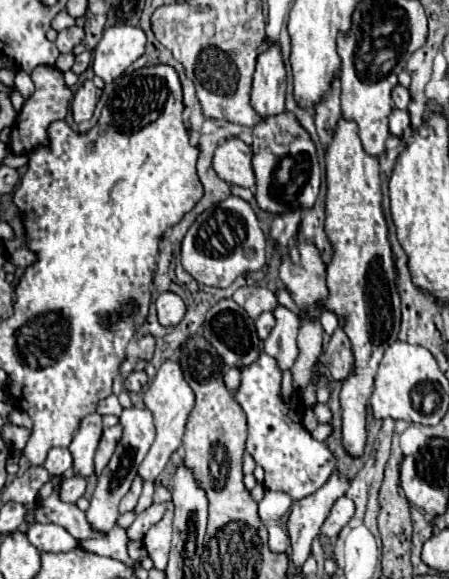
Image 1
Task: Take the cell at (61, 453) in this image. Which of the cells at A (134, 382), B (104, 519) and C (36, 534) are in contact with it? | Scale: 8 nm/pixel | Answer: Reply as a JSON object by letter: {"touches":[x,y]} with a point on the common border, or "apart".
{"A":"apart","B":"apart","C":"apart"}

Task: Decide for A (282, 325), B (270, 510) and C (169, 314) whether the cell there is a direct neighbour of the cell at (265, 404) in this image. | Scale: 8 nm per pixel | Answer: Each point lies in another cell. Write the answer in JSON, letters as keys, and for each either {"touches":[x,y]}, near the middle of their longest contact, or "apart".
{"A":{"touches":[274,358]},"B":{"touches":[282,492]},"C":"apart"}

